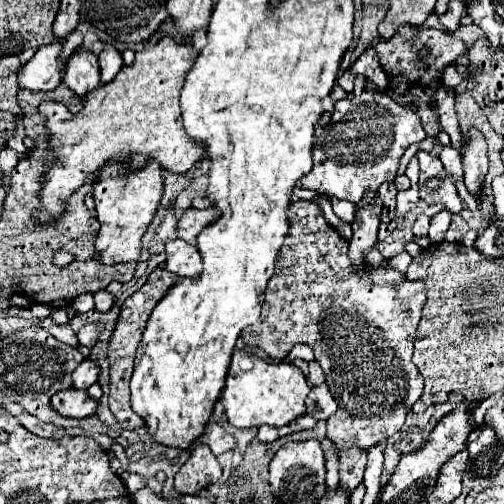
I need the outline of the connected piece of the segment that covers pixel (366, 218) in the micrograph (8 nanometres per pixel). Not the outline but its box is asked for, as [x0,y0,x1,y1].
[350,194,382,266]

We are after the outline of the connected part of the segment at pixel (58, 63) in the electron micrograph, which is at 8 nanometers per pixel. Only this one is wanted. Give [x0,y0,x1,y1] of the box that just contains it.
[18,40,66,90]

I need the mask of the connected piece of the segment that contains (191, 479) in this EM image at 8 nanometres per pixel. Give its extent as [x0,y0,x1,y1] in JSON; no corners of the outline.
[174,444,222,496]

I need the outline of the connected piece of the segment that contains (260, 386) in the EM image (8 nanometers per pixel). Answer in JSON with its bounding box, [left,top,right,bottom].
[222,350,310,428]

